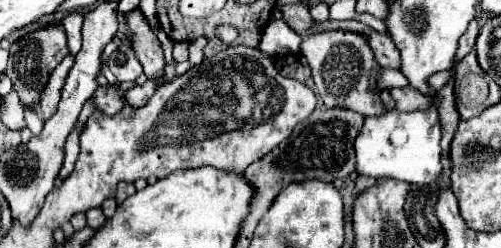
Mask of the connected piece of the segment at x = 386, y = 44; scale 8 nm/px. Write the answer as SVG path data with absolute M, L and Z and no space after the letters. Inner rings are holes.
M327 21L327 23L321 23L321 25L315 23L311 33L327 31L327 29L349 29L349 31L367 35L369 45L375 53L375 59L381 67L385 67L385 69L399 69L401 67L401 55L399 55L399 49L395 49L395 43L387 35L379 35L377 31L363 25L361 21Z

